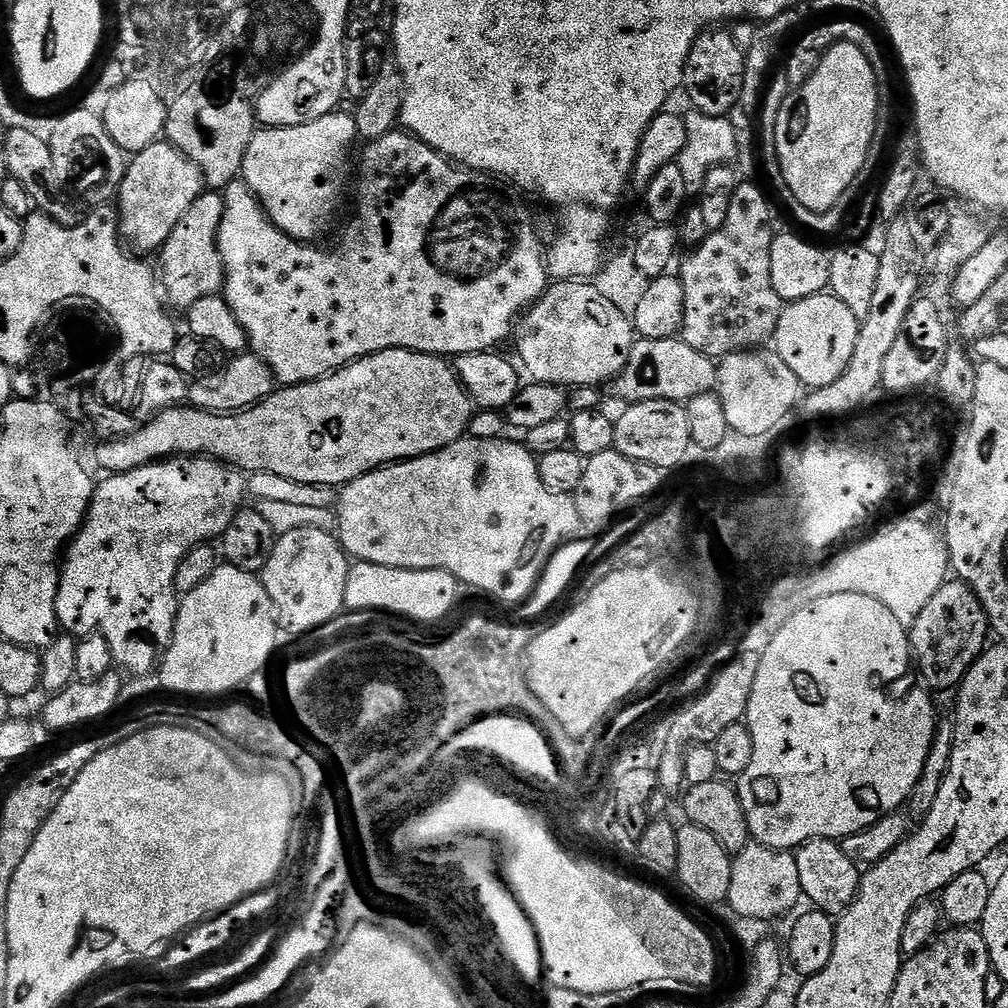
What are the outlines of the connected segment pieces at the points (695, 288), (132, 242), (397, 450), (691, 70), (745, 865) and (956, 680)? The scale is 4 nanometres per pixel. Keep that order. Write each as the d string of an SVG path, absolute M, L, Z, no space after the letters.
M737 183L734 190L734 199L730 201L730 214L726 214L726 222L722 222L722 226L716 232L709 232L704 243L695 249L684 260L684 265L678 269L678 275L682 282L682 290L684 291L684 301L686 302L686 310L684 311L684 321L680 327L679 339L686 342L686 346L694 346L694 350L698 350L702 354L713 358L723 358L731 354L731 352L746 352L749 350L759 349L761 346L773 339L776 335L776 327L778 326L778 318L784 312L786 304L778 298L778 290L774 290L774 282L770 278L770 250L772 249L772 241L774 239L774 231L772 232L772 208L768 205L768 200L764 197L764 192L756 184Z
M157 142L135 153L127 161L124 180L118 186L120 197L114 203L123 243L133 253L155 253L163 248L166 238L178 226L178 218L190 210L193 202L205 191L204 175L173 144Z
M391 348L373 356L363 356L321 380L277 387L265 400L243 412L203 412L191 406L160 412L121 440L103 441L96 452L96 460L105 468L105 473L115 474L177 456L211 458L244 474L266 470L269 474L282 474L282 478L290 478L293 482L343 486L385 464L413 460L465 439L473 411L468 391L445 357Z
M731 31L701 32L684 63L682 92L688 95L689 105L704 115L727 117L731 108L740 104L745 55L745 52L738 50Z
M750 842L740 851L739 856L733 859L726 904L736 910L742 918L773 922L779 916L786 915L796 903L801 903L801 900L798 862L791 851Z
M959 578L945 580L938 594L934 594L934 598L930 598L929 604L922 609L922 614L918 614L918 622L914 622L907 633L915 667L916 664L920 667L925 682L929 684L927 687L937 688L940 692L959 689L972 663L984 653L990 637L988 615L982 602L970 585Z

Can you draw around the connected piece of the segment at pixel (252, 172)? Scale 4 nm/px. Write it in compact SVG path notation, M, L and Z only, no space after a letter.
M337 110L326 114L322 118L318 118L313 124L303 124L302 126L286 126L285 128L266 128L261 127L254 134L254 138L250 138L250 147L246 149L246 158L242 162L242 170L240 176L244 184L258 198L258 202L263 206L264 212L270 218L270 222L274 222L274 226L278 226L280 232L284 232L290 238L301 242L316 242L319 236L324 236L332 228L332 219L336 216L336 211L340 208L340 199L344 196L344 179L348 176L348 151L352 148L352 143L357 143L358 137L356 133L355 118L352 114L344 110Z

